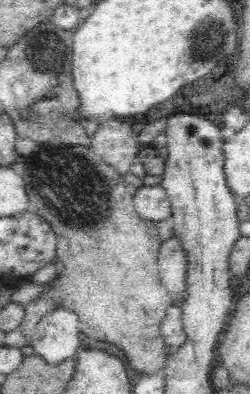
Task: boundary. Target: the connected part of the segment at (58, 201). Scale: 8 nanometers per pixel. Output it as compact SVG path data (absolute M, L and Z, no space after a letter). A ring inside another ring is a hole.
M91 146L41 148L35 156L27 156L25 164L29 168L29 176L25 178L26 195L37 208L37 214L49 220L57 233L56 255L64 264L59 277L47 290L44 289L41 296L58 300L63 308L77 315L80 332L85 338L105 340L123 350L131 368L145 374L155 374L163 369L170 350L155 324L159 324L173 300L157 274L162 244L157 225L138 215L134 196L127 193L123 175L107 164ZM43 186L51 188L51 194L41 194Z

